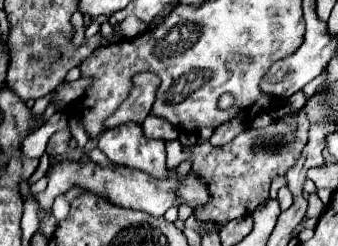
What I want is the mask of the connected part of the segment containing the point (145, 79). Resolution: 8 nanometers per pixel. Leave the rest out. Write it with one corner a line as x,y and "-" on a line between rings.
138,72
136,76
132,76
132,90
128,94
128,98
118,106
118,110
106,118
104,122
104,130
134,122
134,124
142,124
144,118
148,116
154,96
156,96
156,88
160,84
160,78
152,72

